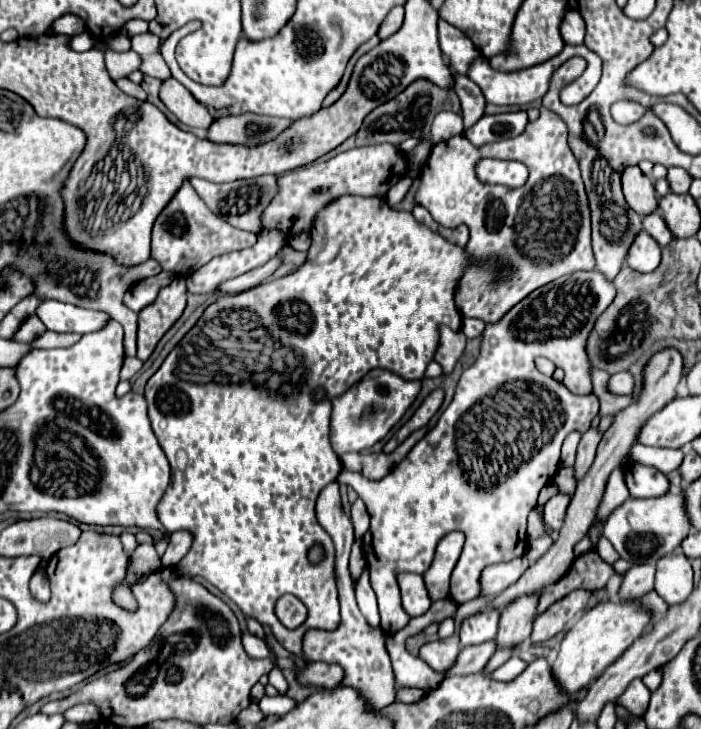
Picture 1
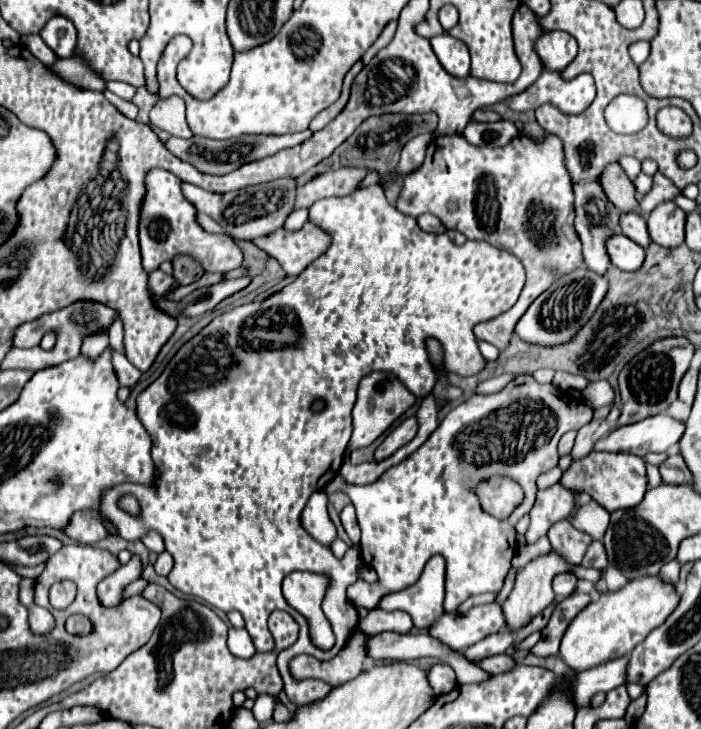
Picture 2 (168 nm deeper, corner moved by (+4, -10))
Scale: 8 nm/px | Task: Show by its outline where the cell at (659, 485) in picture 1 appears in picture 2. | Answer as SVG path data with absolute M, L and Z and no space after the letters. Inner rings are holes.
M590 452L582 460L574 460L572 466L562 476L560 484L574 492L588 492L598 504L606 510L622 510L634 508L634 504L642 502L642 496L648 490L646 478L646 462L644 458L632 454L608 454L608 452Z

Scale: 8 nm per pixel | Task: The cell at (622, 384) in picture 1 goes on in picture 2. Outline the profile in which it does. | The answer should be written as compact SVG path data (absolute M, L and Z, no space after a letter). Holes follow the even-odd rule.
M598 380L598 382L590 382L584 390L582 390L582 400L590 404L590 408L602 408L602 406L614 406L616 394L610 386L608 380Z

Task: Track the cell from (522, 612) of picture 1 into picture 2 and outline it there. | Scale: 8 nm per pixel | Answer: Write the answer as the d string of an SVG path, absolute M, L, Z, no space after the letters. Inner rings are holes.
M550 552L548 556L540 556L536 560L532 560L526 568L522 568L516 576L516 584L510 592L510 596L506 598L506 602L502 604L502 612L506 618L506 628L510 628L510 632L518 632L518 628L524 628L534 616L538 616L552 600L554 600L554 592L552 592L552 578L556 574L562 572L572 572L582 580L590 580L596 584L596 580L600 580L602 572L600 570L592 570L592 568L582 568L582 566L572 566L568 564L562 556L558 556L556 552Z

